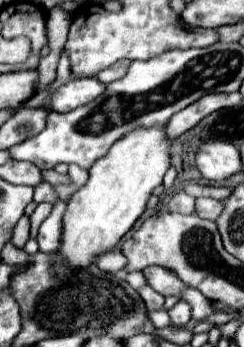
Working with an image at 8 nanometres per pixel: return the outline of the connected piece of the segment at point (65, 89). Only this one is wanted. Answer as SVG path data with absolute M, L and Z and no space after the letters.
M75 78L57 88L51 94L51 108L57 112L69 112L79 104L95 100L105 86L97 78Z

